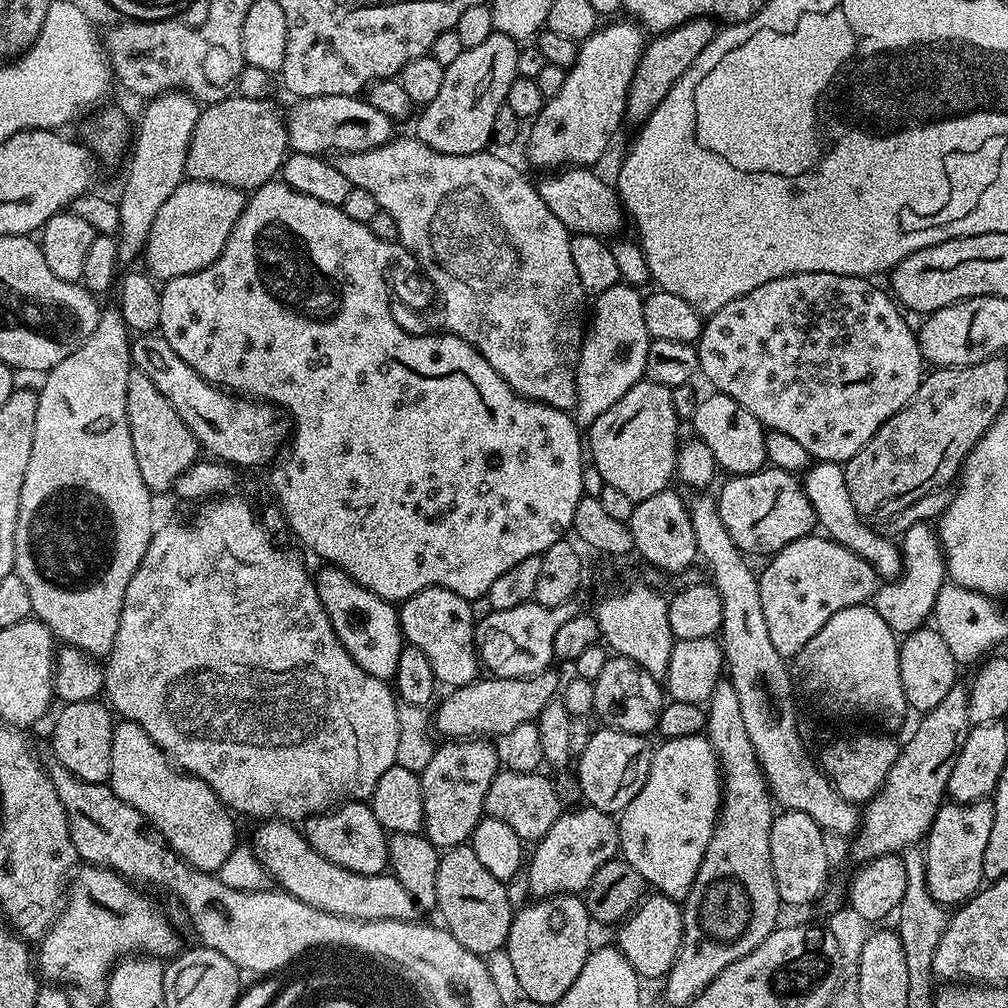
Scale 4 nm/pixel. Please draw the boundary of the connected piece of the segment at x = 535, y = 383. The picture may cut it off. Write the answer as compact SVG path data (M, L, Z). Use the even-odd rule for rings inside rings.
M411 135L408 136L402 137L401 140L393 138L382 146L370 150L345 152L337 155L334 162L338 170L346 174L353 188L361 188L367 190L369 194L374 194L374 202L378 202L380 211L394 217L400 235L399 243L411 252L421 273L426 277L427 283L431 287L433 284L437 294L440 295L440 316L444 319L443 331L470 342L470 346L474 346L474 350L478 350L478 354L482 354L482 358L486 358L486 362L490 362L490 366L494 366L494 370L498 370L498 374L502 374L504 381L520 396L525 396L527 400L549 404L555 408L575 409L576 367L586 331L586 308L584 312L586 293L582 282L578 282L578 274L574 270L574 258L570 258L572 236L568 228L562 226L562 222L554 218L550 206L542 202L539 187L535 183L531 184L510 161L495 156L492 150L474 154L442 154L438 150L430 150L430 146L426 146L421 140Z

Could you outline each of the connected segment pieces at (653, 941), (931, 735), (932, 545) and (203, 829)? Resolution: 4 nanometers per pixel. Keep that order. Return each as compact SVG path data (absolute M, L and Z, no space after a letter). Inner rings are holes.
M645 895L636 906L635 912L619 925L615 947L634 966L634 970L645 981L667 976L682 942L684 933L684 914L681 905L668 896Z
M957 682L950 690L950 694L946 694L946 698L942 698L942 702L938 702L938 706L934 706L934 710L923 713L919 720L920 725L913 730L912 737L906 742L903 741L902 750L898 754L894 766L890 766L890 774L880 788L879 794L863 805L860 813L860 827L850 840L852 852L858 858L857 861L867 862L873 860L875 856L899 853L909 846L919 845L927 837L941 804L945 803L956 756L962 750L968 737L970 727L968 688L963 683Z
M931 523L921 524L920 556L905 555L902 560L902 571L895 580L881 583L871 598L871 606L878 610L882 622L890 626L897 634L907 634L925 627L935 610L935 599L946 583L946 557L940 546L937 529Z
M121 719L113 727L107 783L114 790L114 794L122 798L122 802L134 806L134 810L138 810L138 814L144 816L145 821L162 837L165 844L174 849L197 872L219 873L222 862L230 858L230 850L236 848L238 837L236 824L232 821L233 813L221 802L218 794L214 794L214 790L206 786L206 782L202 782L197 776L181 772L156 745L154 738L150 738L150 734L146 734L146 730L138 726L138 722Z

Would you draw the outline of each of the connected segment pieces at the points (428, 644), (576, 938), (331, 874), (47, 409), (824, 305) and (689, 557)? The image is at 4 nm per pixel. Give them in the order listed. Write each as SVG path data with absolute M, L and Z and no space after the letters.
M445 588L422 590L418 594L411 596L409 600L403 601L398 608L400 629L404 632L405 641L418 646L418 650L422 650L422 654L426 654L426 659L430 661L430 666L434 669L437 681L441 685L448 684L449 689L461 688L467 684L472 684L482 672L482 665L474 639L472 608L473 605L469 601L463 600L458 594L454 594L454 590L446 590Z
M576 894L533 899L513 915L506 953L508 952L508 964L512 967L512 976L527 999L538 1002L541 1006L550 1006L558 1002L558 998L562 998L562 994L566 994L570 986L574 986L574 978L582 974L582 966L590 951L588 924L590 925L588 908Z
M266 820L255 825L250 847L265 873L277 880L283 891L294 898L342 918L355 920L415 920L418 909L414 898L406 894L406 886L391 874L367 876L354 874L342 866L334 866L310 846L303 831L287 820Z
M105 307L98 318L98 326L74 354L70 354L58 366L54 366L43 377L44 385L38 388L38 414L34 418L34 446L30 450L30 466L26 466L26 482L22 482L22 502L18 506L18 534L14 534L14 554L16 555L16 573L26 582L30 590L32 616L42 621L57 641L67 647L87 652L93 658L107 657L114 646L118 634L118 622L122 618L122 602L126 598L126 586L134 578L134 570L150 546L154 523L152 524L153 493L148 491L146 482L138 470L138 461L134 458L134 442L130 442L130 426L126 414L126 386L130 382L132 367L132 350L130 347L130 330L115 307Z
M799 272L793 276L783 276L774 282L762 282L750 294L742 294L734 298L734 302L726 302L722 310L718 310L713 316L703 321L700 330L700 339L696 344L696 353L700 356L700 372L713 385L715 391L726 394L738 402L765 429L782 434L790 434L801 446L806 446L809 457L821 460L835 460L847 462L870 438L875 434L890 417L902 410L910 398L918 390L918 386L924 381L926 375L926 361L920 349L920 338L915 327L908 325L909 317L905 315L899 304L887 291L884 292L878 285L872 284L871 279L863 276L843 276L842 274L826 274L825 272Z
M665 490L651 498L635 501L630 518L626 521L634 538L635 555L640 555L646 563L653 564L660 572L680 572L698 558L688 501L683 495L680 497L672 491Z

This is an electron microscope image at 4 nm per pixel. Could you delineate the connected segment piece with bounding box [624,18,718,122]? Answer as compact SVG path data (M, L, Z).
M701 18L688 20L682 26L669 32L653 35L645 43L642 58L634 70L634 78L630 82L626 98L625 117L629 121L632 119L636 120L635 122L643 122L650 114L654 114L654 110L664 101L666 94L670 94L674 82L678 82L678 78L682 78L682 74L686 74L686 70L692 65L694 58L698 58L698 54L702 54L702 50L706 50L706 46L716 36L717 31L717 21L711 18Z

